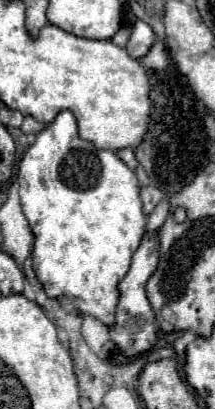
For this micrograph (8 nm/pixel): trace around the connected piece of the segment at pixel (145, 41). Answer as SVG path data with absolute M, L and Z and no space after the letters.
M137 20L137 22L133 24L131 38L129 38L125 50L129 52L131 58L141 60L141 58L151 50L151 46L153 46L155 42L157 42L157 34L155 34L155 30L153 30L147 22Z

